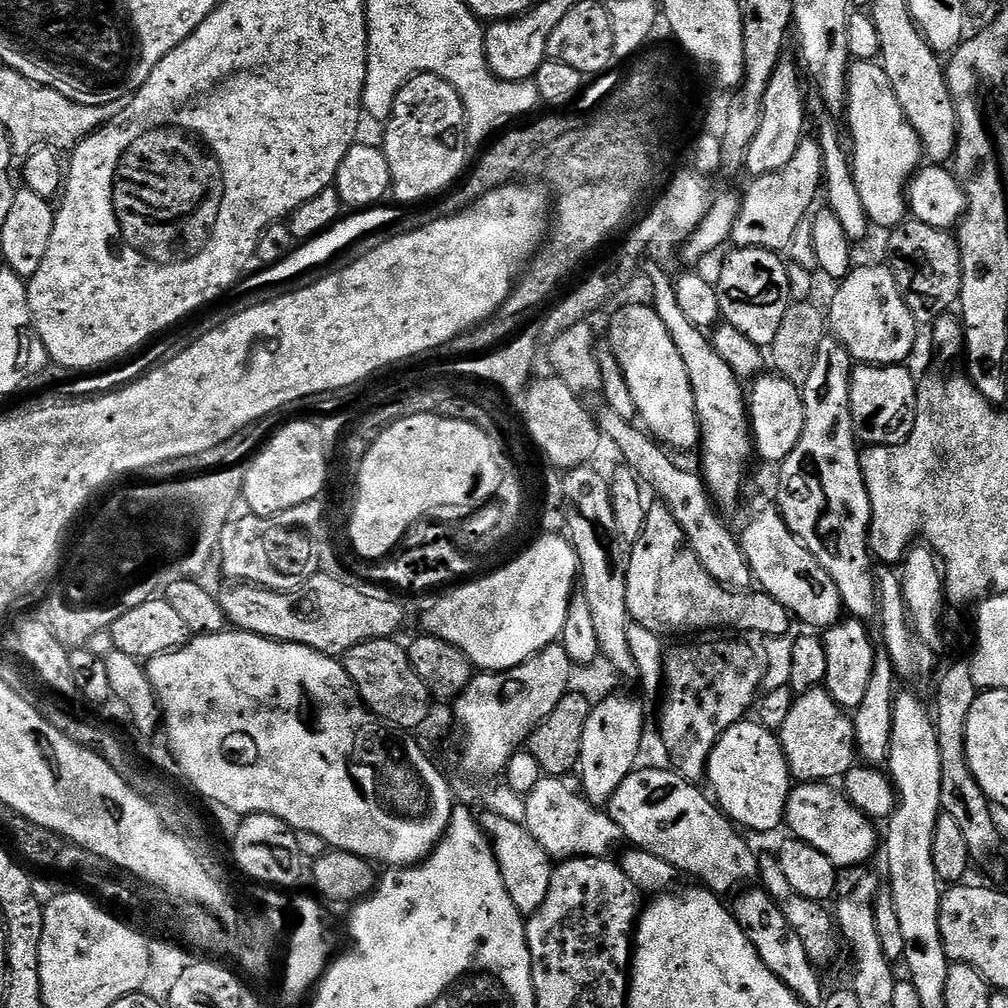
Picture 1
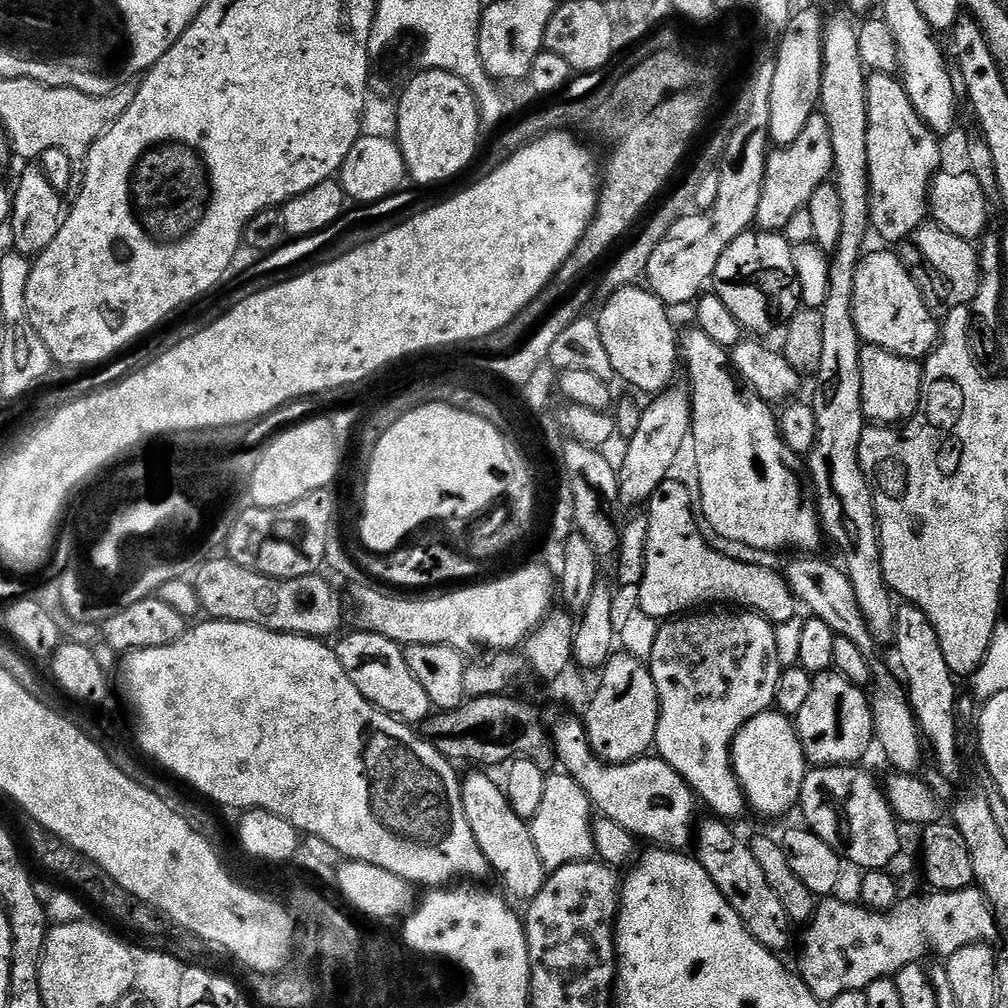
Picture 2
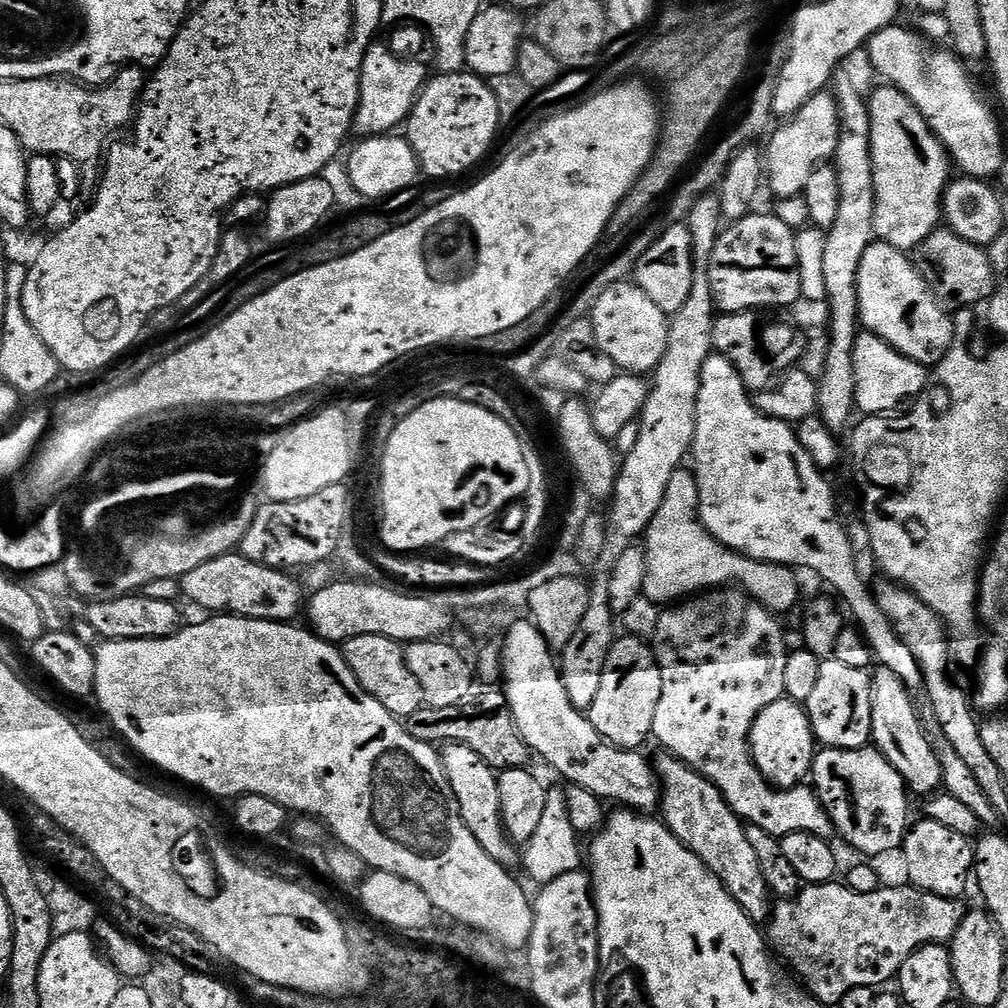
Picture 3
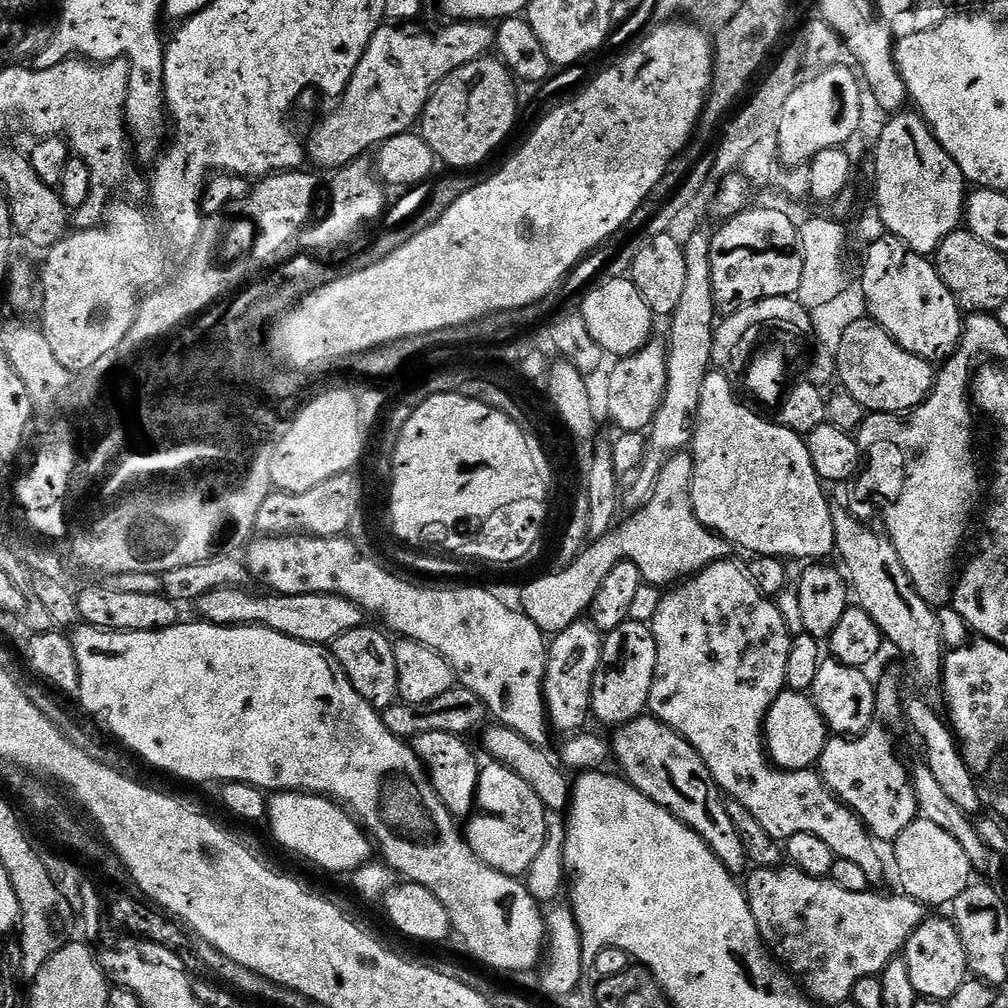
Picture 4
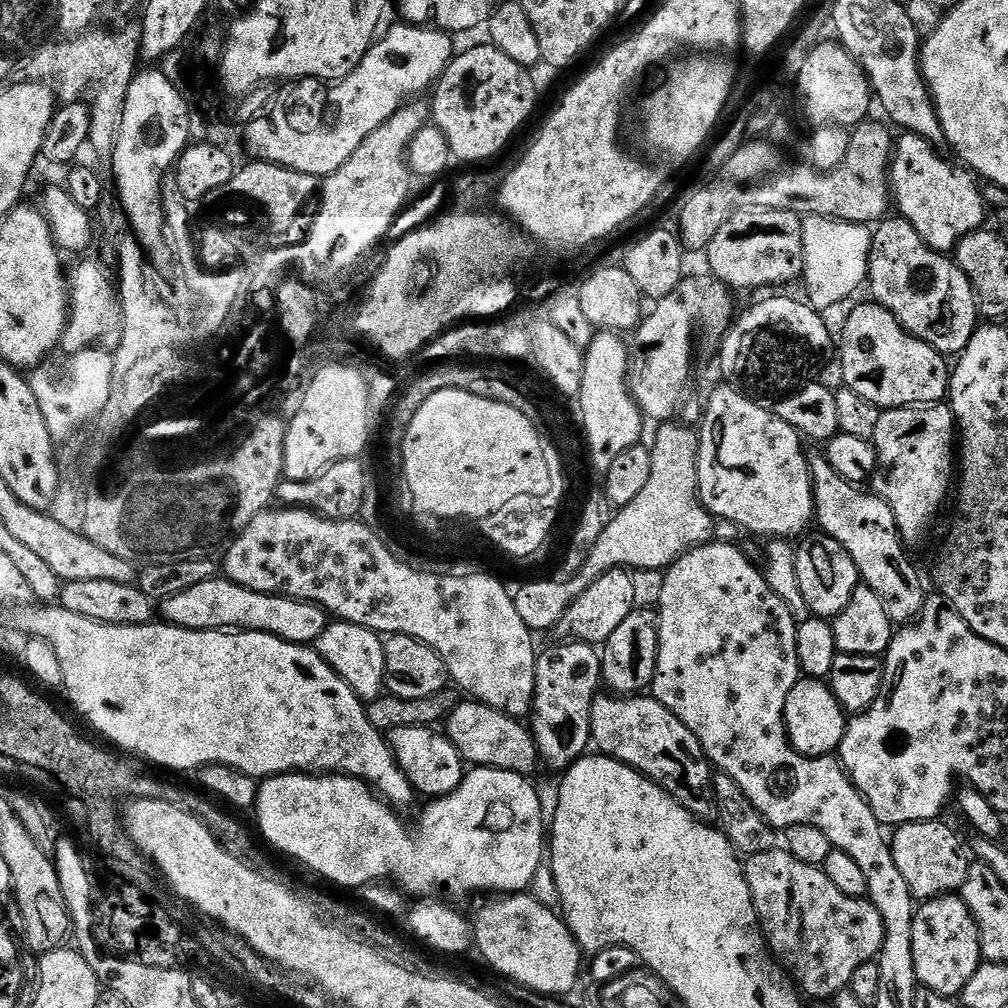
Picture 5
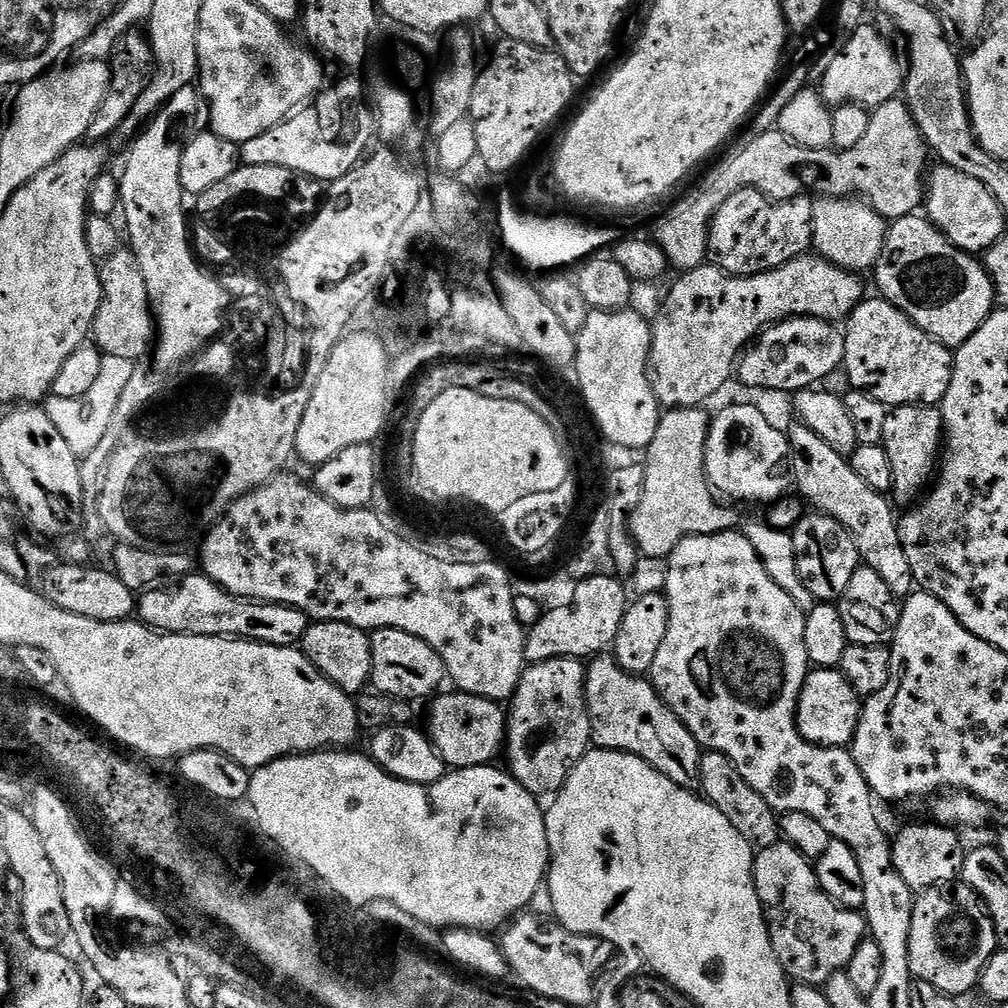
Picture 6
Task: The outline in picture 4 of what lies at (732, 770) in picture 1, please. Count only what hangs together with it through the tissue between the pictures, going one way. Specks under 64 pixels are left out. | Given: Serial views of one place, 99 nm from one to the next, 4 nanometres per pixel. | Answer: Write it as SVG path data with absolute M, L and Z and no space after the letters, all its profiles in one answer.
M785 690L780 693L774 706L770 706L768 716L764 719L762 735L771 763L778 768L797 772L803 768L819 765L820 755L824 752L830 739L830 729L824 723L822 714L811 695Z

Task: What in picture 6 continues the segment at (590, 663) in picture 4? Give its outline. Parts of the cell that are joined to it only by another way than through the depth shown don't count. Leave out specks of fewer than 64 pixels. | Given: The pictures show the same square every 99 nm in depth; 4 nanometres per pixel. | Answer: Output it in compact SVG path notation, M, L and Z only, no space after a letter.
M571 656L525 667L516 694L506 712L507 771L533 794L555 794L564 785L572 767L592 744L592 723L584 698L586 668Z

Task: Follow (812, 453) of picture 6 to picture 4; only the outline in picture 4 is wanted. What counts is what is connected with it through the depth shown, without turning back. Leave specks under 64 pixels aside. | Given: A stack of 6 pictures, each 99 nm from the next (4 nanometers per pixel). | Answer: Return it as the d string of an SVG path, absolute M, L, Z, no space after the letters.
M837 507L832 513L834 536L836 538L835 555L840 556L839 563L846 573L851 591L858 599L858 607L866 610L870 618L878 626L889 645L893 644L904 656L912 659L916 672L928 684L939 685L944 670L944 636L940 633L940 620L936 617L937 609L928 604L918 590L914 590L914 582L910 582L910 574L906 574L902 559L887 535L875 532L871 523L859 520L847 507Z

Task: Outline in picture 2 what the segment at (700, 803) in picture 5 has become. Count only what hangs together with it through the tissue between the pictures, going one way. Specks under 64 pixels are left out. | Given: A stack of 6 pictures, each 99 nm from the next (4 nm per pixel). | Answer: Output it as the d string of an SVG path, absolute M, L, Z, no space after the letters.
M720 818L707 819L701 819L694 832L696 859L700 861L706 874L710 874L722 898L730 902L734 914L742 918L748 933L772 952L783 953L783 948L788 944L790 921L786 910L782 910L782 902L778 902L778 894L770 890L770 882L766 882L766 874L762 874L762 866L758 866L751 847L736 837L733 825Z

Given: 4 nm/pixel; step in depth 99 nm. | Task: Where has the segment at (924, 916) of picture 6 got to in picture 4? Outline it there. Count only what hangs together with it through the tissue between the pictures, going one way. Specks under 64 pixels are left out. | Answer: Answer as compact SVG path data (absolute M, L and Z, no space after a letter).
M926 918L910 934L908 943L904 945L902 959L908 967L908 980L916 991L917 997L925 1000L948 1001L969 979L968 955L962 946L962 938L951 919L932 920Z

